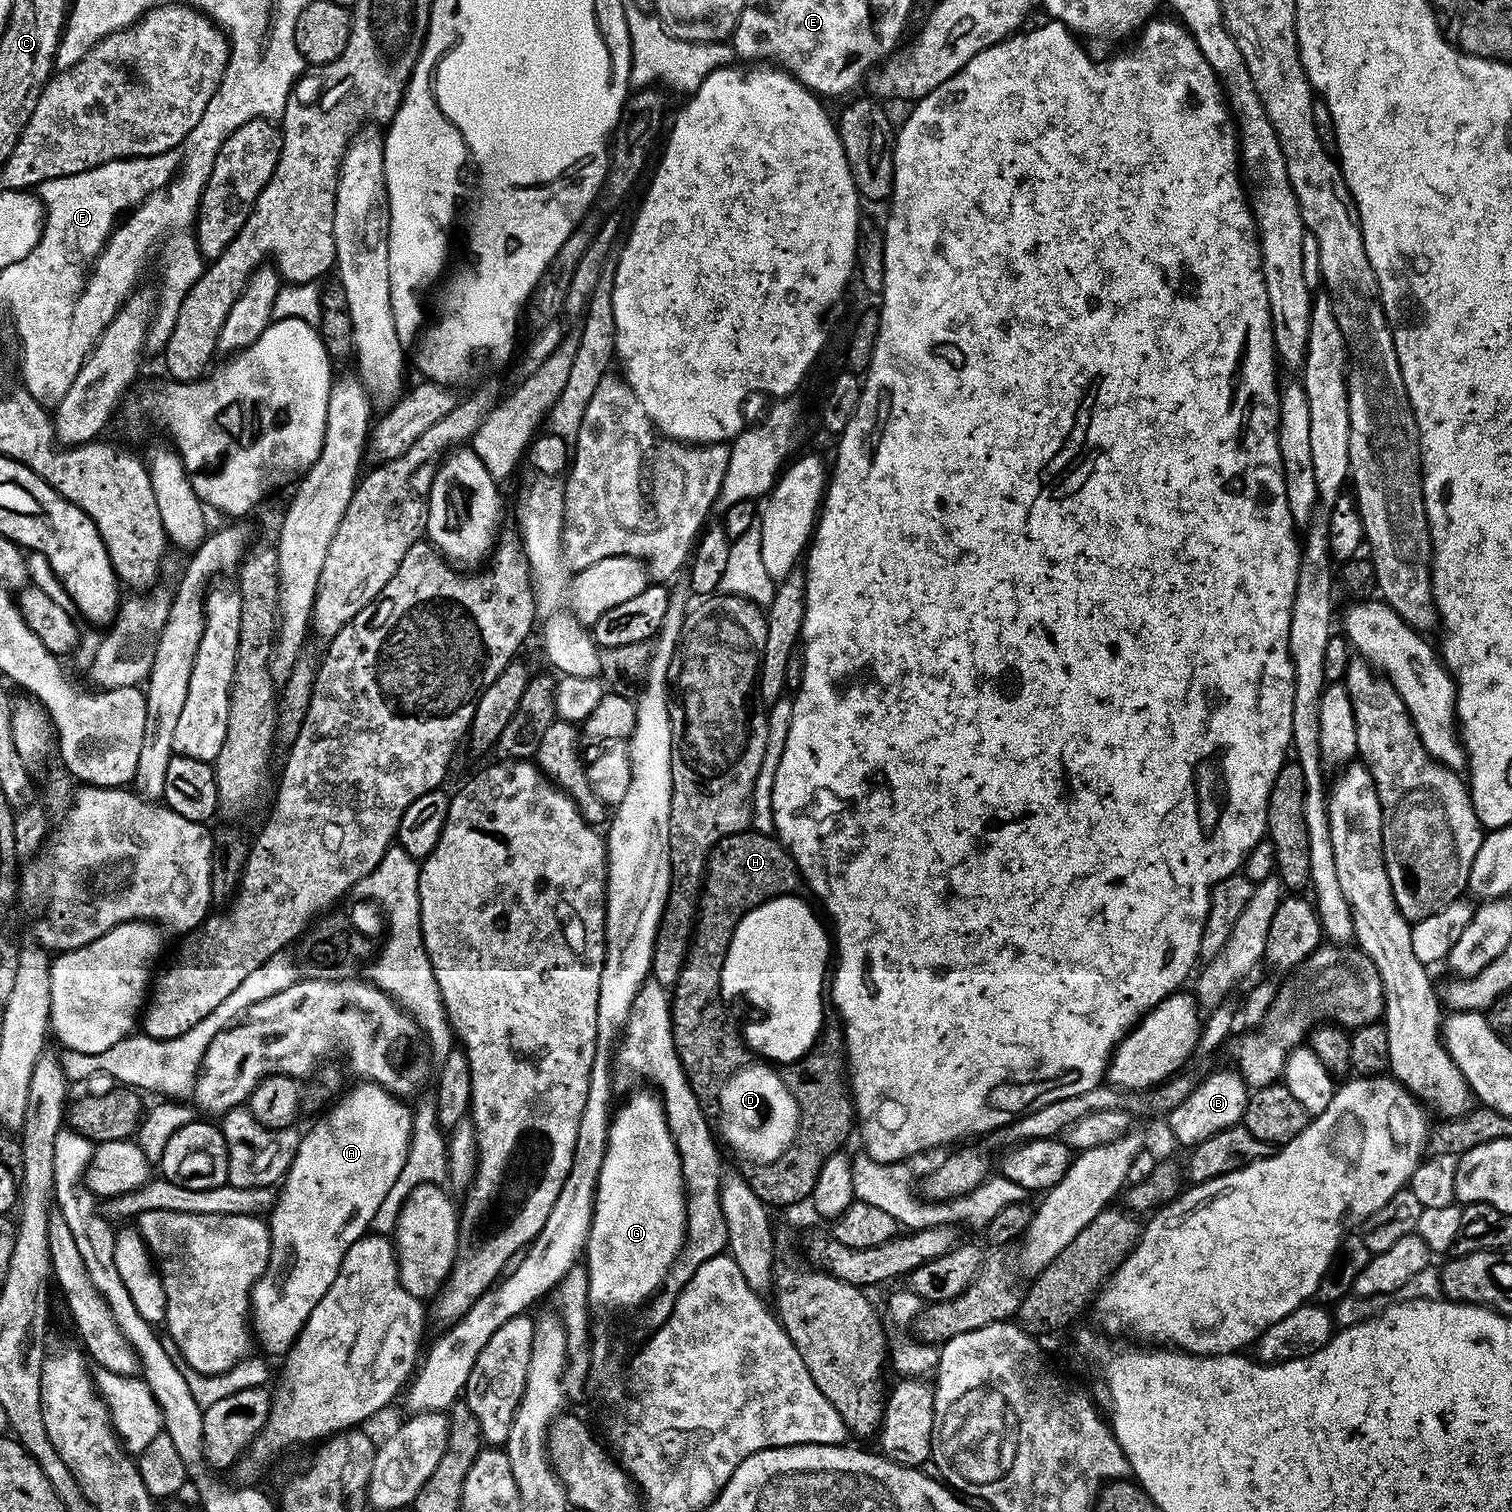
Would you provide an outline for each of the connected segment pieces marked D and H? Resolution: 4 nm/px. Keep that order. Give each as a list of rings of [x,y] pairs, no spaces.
[[[756,1063],[760,1064],[738,1069],[725,1082],[720,1092],[720,1132],[725,1142],[753,1165],[772,1164],[798,1134],[799,1107],[784,1084],[783,1075],[767,1063]]]
[[[755,830],[730,834],[719,840],[708,853],[694,935],[684,958],[684,970],[676,979],[670,996],[672,1030],[679,1036],[679,1054],[690,1084],[698,1082],[701,1088],[702,1060],[698,1060],[696,1054],[712,1056],[716,1028],[700,1028],[700,1024],[708,1024],[708,1020],[700,1020],[700,1012],[708,1012],[718,1000],[720,971],[724,968],[724,959],[738,922],[750,909],[765,904],[773,896],[790,896],[799,893],[799,888],[802,888],[800,869],[775,835]]]

